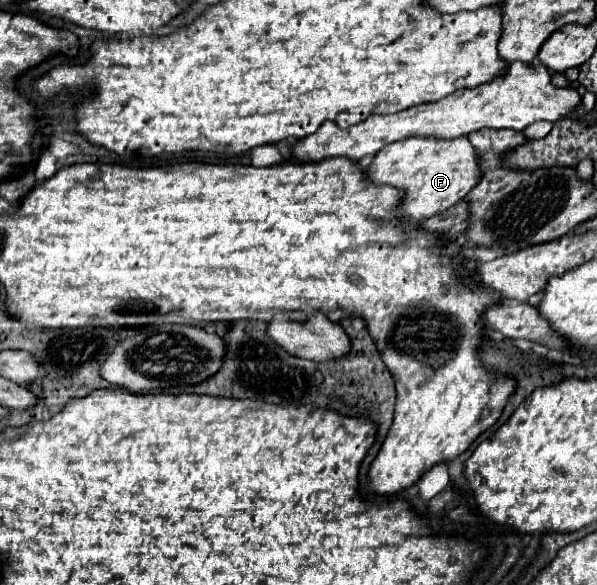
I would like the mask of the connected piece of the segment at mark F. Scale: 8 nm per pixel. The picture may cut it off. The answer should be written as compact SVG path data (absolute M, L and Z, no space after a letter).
M407 137L385 145L367 167L369 179L379 185L393 185L405 191L399 207L403 219L425 221L457 201L461 201L481 179L479 155L467 137L437 139L437 137Z

